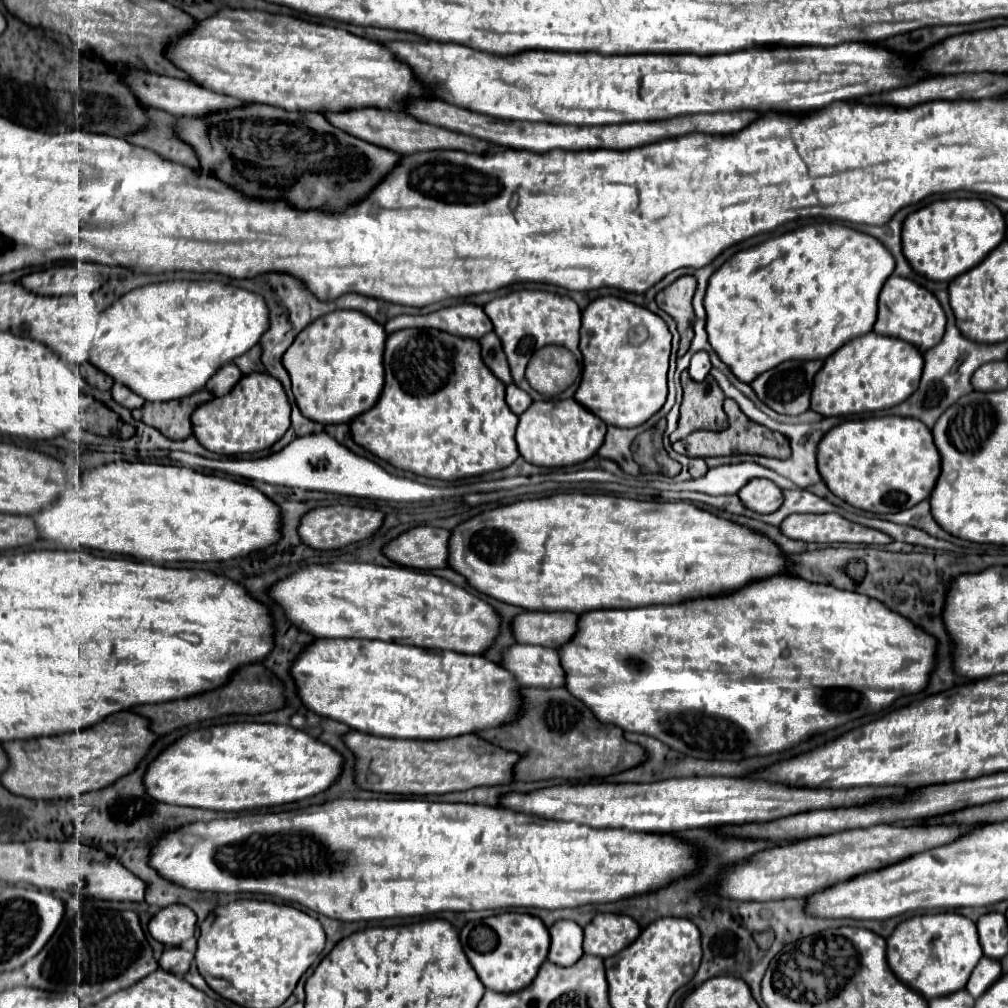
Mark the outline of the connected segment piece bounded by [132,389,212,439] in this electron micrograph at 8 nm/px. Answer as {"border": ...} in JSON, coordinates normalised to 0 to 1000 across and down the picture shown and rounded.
{"border":[[[200,386],[192,392],[187,392],[185,396],[177,396],[169,400],[145,400],[143,404],[133,406],[131,414],[135,418],[141,418],[157,426],[167,436],[185,436],[190,432],[188,412],[196,402],[208,396],[210,392],[204,386]]]}

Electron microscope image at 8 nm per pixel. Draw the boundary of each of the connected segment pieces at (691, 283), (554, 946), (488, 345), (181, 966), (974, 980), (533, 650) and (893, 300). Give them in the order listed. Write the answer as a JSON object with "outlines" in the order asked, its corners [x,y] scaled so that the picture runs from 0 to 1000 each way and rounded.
{"outlines":[[[[687,273],[675,275],[671,277],[665,285],[657,287],[651,293],[651,301],[657,309],[661,309],[673,322],[673,330],[675,330],[675,346],[673,346],[673,354],[677,354],[683,344],[685,338],[688,334],[687,328],[687,318],[688,318],[688,307],[687,307],[687,295],[690,289],[690,277]]],[[[552,914],[546,920],[546,945],[544,953],[565,959],[571,955],[579,943],[577,943],[577,920],[569,914]]],[[[492,330],[480,332],[476,336],[476,344],[478,344],[478,358],[482,360],[482,364],[498,378],[498,380],[508,380],[508,372],[504,366],[504,358],[502,358],[502,350],[498,346],[498,340],[494,336]]],[[[167,939],[167,941],[163,941],[163,945],[159,949],[159,961],[181,969],[181,967],[185,967],[185,963],[188,959],[190,949],[192,947],[181,939]]],[[[974,949],[960,971],[958,983],[962,983],[962,987],[966,987],[966,989],[972,989],[992,967],[994,967],[992,953],[982,951],[982,949]]],[[[508,640],[500,646],[498,660],[510,668],[518,682],[560,682],[560,664],[554,644],[536,640]]],[[[883,273],[881,279],[875,285],[873,297],[871,297],[871,318],[867,322],[867,328],[871,332],[879,334],[889,334],[895,338],[905,340],[911,348],[921,348],[923,344],[931,342],[938,326],[938,313],[937,307],[933,305],[931,297],[911,281],[893,275],[893,273]]]]}

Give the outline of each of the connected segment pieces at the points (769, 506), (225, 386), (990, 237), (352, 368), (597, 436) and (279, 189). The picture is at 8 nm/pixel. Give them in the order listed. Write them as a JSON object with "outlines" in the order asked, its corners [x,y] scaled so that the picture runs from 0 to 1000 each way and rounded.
{"outlines":[[[[746,475],[732,489],[736,499],[750,509],[768,509],[778,499],[776,485],[764,475]]],[[[226,360],[222,362],[206,380],[204,380],[204,386],[212,392],[212,394],[220,394],[224,392],[236,378],[238,378],[240,370],[238,366],[232,362],[232,360]]],[[[933,197],[899,215],[895,249],[905,267],[925,279],[944,279],[968,265],[998,235],[994,209],[976,197]]],[[[331,309],[313,316],[296,330],[296,336],[288,342],[282,352],[282,364],[290,376],[290,390],[294,394],[294,402],[310,418],[315,420],[347,420],[351,414],[365,408],[375,398],[379,384],[381,384],[381,342],[383,342],[383,328],[371,316],[359,313],[357,309]]],[[[569,396],[528,400],[514,418],[512,439],[516,451],[534,463],[563,463],[585,455],[601,432],[601,420]]],[[[252,102],[232,110],[208,114],[204,118],[177,120],[177,132],[185,142],[188,142],[194,148],[200,168],[212,170],[222,182],[240,189],[242,193],[254,197],[280,197],[298,207],[327,207],[339,205],[343,201],[347,203],[347,199],[361,195],[369,182],[375,182],[397,158],[397,154],[391,154],[389,150],[379,150],[377,146],[367,146],[367,142],[359,142],[359,138],[341,134],[341,130],[327,126],[323,116],[315,112],[288,112],[274,106]]]]}

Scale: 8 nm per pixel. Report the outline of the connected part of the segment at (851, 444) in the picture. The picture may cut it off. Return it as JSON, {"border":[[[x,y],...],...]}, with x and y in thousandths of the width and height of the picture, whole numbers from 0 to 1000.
{"border":[[[867,414],[867,416],[859,416],[859,418],[839,418],[839,420],[833,420],[831,424],[827,424],[827,428],[823,428],[823,432],[819,432],[819,436],[815,436],[815,439],[812,441],[812,467],[815,467],[815,475],[817,479],[821,481],[821,485],[837,495],[839,499],[843,499],[845,503],[851,503],[851,505],[857,505],[857,507],[865,507],[865,509],[889,509],[889,507],[897,507],[897,505],[903,505],[907,501],[911,501],[915,495],[921,495],[927,481],[929,481],[929,475],[933,471],[933,449],[927,441],[927,436],[925,436],[925,428],[911,416],[905,416],[905,414]]]}

